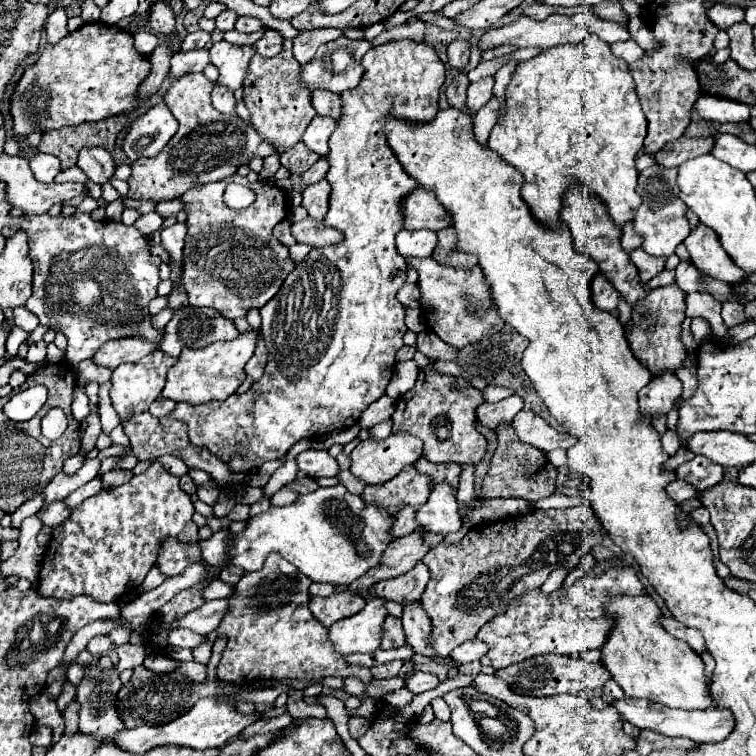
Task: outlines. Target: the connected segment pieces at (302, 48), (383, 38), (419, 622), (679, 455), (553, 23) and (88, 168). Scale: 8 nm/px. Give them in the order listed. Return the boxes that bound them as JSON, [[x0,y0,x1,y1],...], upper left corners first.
[[293,30,343,66],[372,16,425,47],[403,604,459,666],[664,448,695,470],[481,12,631,50],[77,148,115,184]]

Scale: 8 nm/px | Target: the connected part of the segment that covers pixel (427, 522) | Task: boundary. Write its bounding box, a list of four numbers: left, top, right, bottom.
[417,482,461,534]

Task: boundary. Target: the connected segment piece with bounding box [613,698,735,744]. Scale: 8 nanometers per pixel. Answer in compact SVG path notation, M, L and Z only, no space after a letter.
M625 698L625 700L617 700L613 702L613 706L617 708L619 714L625 716L627 722L631 722L633 726L641 728L641 730L653 730L653 732L661 732L663 736L683 736L689 738L693 742L723 742L735 728L735 718L731 714L731 710L727 708L709 708L709 710L671 710L667 706L655 704L651 700L635 700L635 698Z

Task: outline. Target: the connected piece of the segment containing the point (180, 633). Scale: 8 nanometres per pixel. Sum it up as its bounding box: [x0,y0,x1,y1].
[169,628,207,648]

